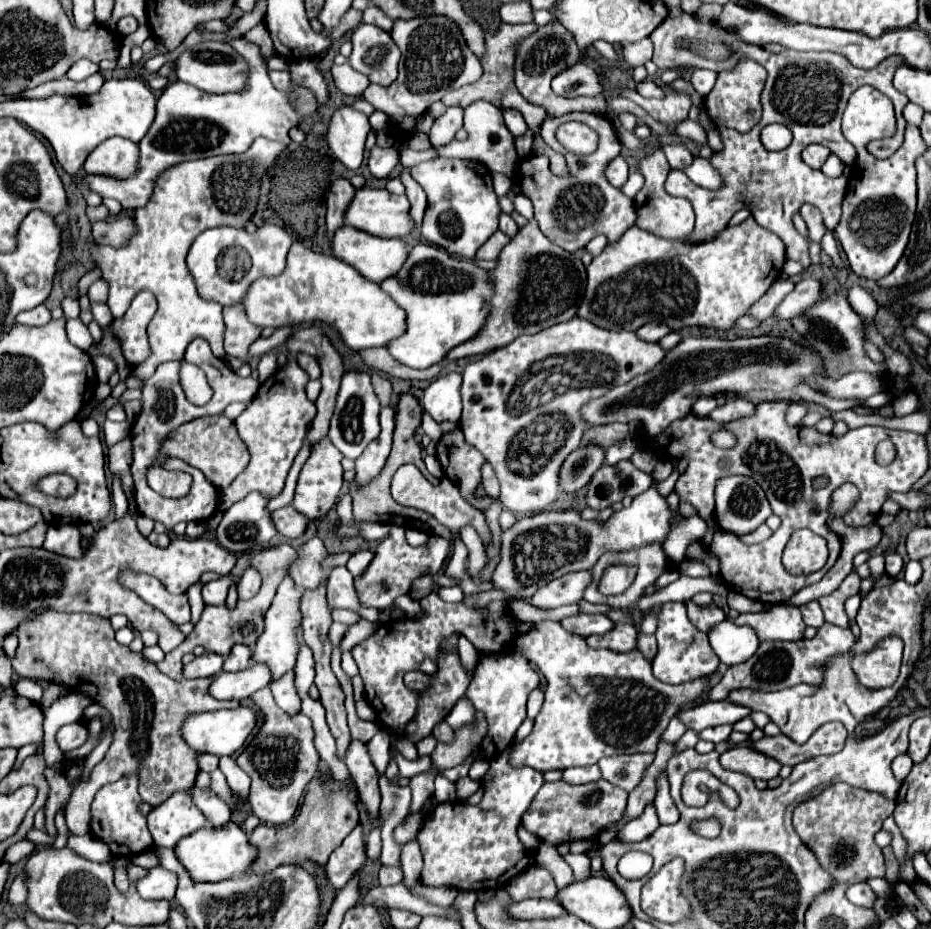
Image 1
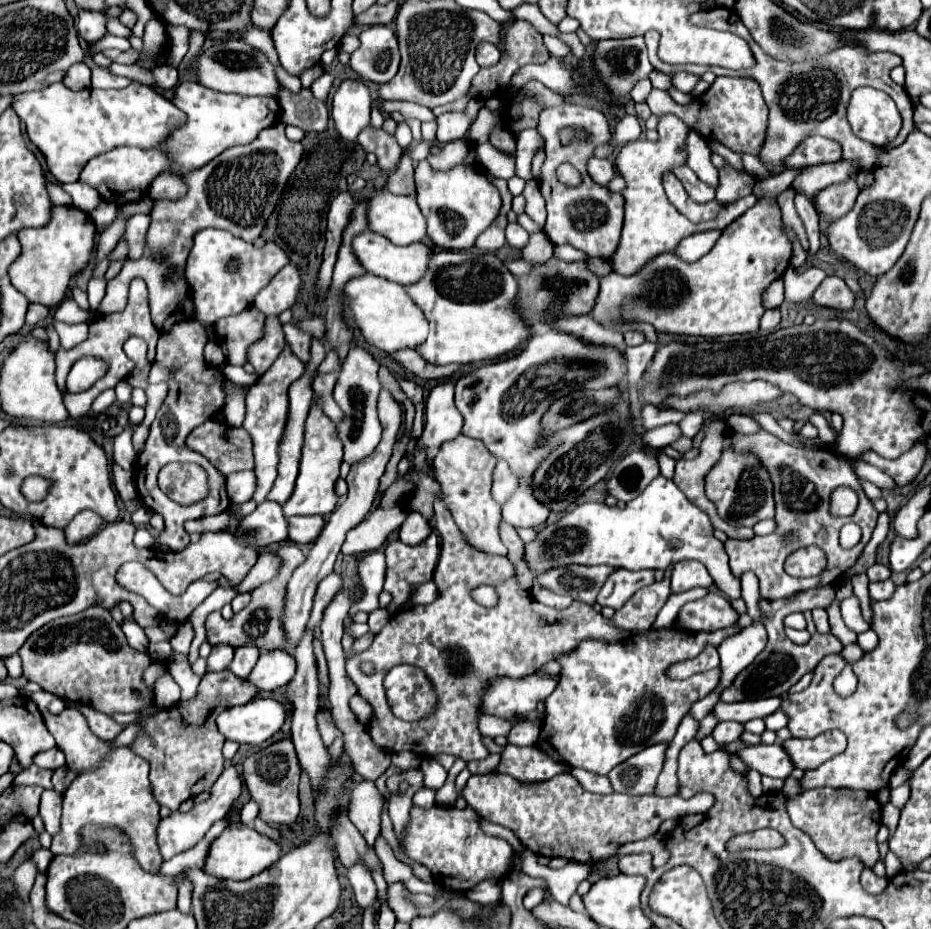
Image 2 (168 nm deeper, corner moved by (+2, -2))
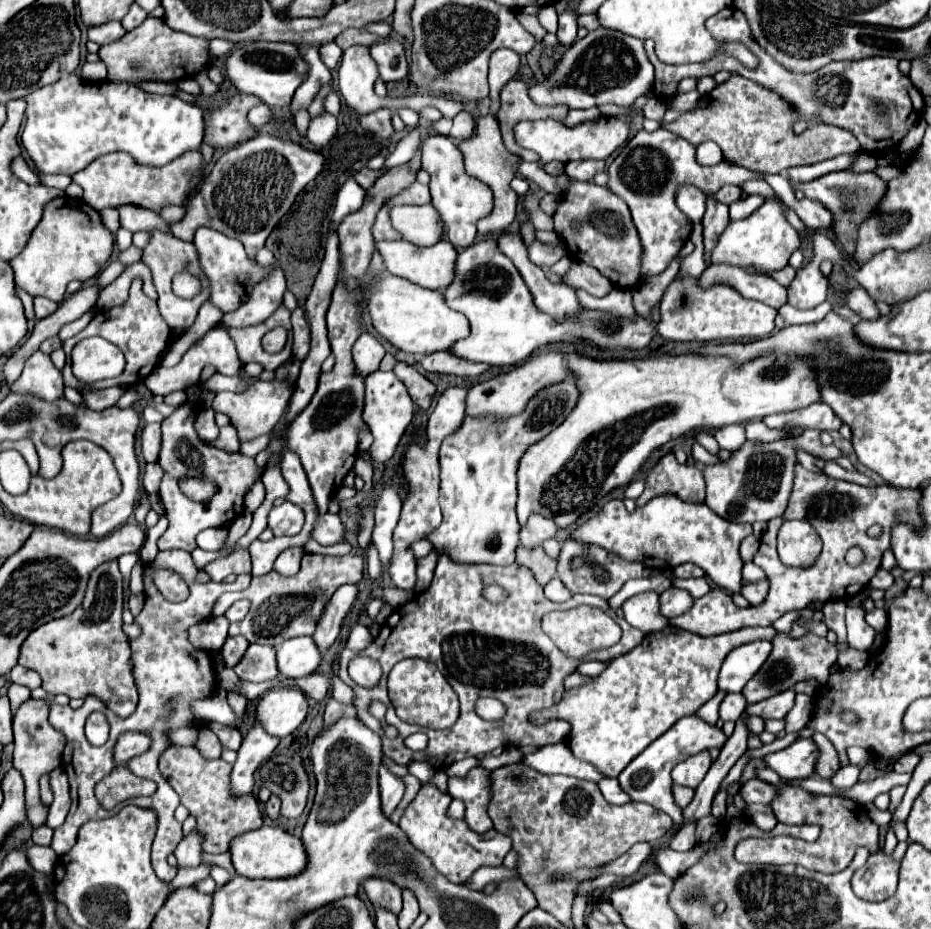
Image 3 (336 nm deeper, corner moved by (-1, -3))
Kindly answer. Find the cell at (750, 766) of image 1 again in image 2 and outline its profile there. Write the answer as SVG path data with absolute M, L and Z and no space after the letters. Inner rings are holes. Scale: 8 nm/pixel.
M757 744L757 746L745 746L735 752L735 756L751 770L757 770L761 776L769 778L781 778L785 780L791 770L793 762L789 760L787 752L781 744Z

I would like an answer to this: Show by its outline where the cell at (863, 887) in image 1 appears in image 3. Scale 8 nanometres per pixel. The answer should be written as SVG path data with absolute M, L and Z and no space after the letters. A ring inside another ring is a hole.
M898 843L896 849L892 851L892 855L884 855L882 849L878 849L876 853L872 853L866 861L866 865L862 869L858 869L852 875L852 891L864 899L864 901L884 901L888 897L892 897L896 893L898 887L898 871L900 871L900 861L904 859L906 853L906 843Z

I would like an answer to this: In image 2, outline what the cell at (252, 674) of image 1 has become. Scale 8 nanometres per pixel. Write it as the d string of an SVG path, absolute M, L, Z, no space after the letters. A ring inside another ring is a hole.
M271 650L259 656L253 672L249 678L245 678L245 682L255 686L259 692L273 692L277 688L283 688L293 678L293 674L295 658L281 650Z

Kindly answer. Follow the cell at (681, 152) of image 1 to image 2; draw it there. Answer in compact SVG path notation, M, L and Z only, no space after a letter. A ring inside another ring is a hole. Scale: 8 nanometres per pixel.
M675 166L673 168L673 174L683 182L687 194L697 200L697 202L707 202L707 200L713 200L715 198L715 188L705 184L703 180L697 178L697 174L689 168L689 166Z

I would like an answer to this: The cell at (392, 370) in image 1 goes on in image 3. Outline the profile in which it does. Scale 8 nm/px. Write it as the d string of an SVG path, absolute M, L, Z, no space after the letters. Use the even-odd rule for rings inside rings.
M438 351L426 355L420 365L426 371L436 371L436 373L448 373L448 375L460 375L460 377L474 377L490 369L486 363L468 363L466 359L460 359L452 355L452 351Z

